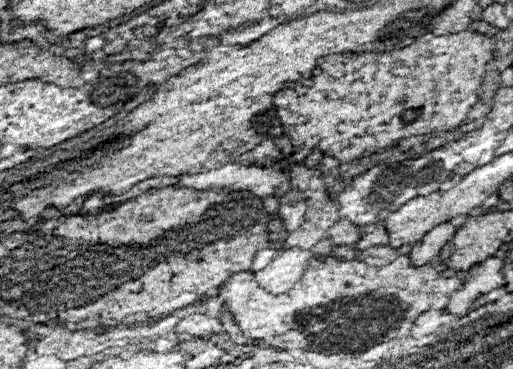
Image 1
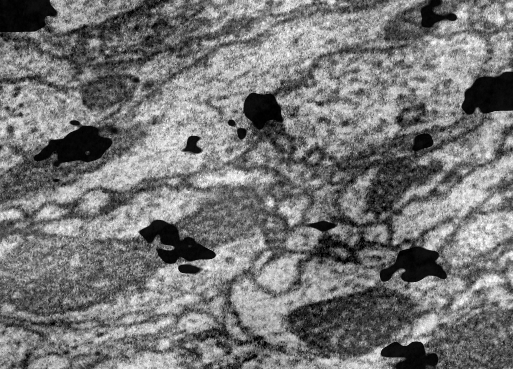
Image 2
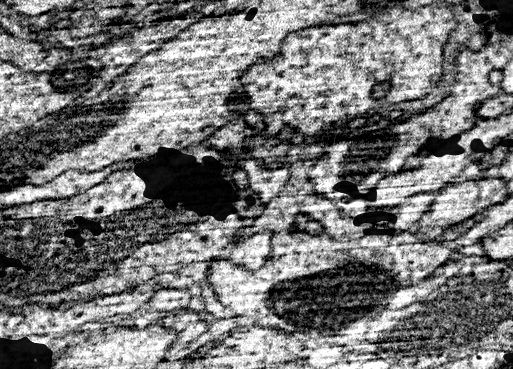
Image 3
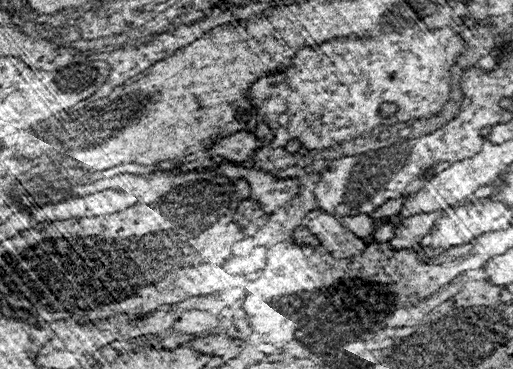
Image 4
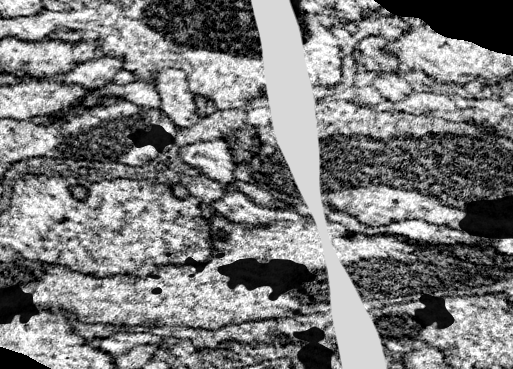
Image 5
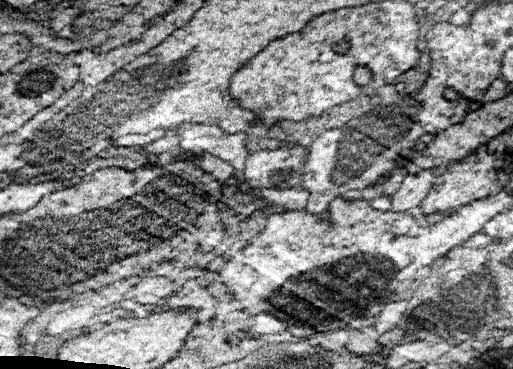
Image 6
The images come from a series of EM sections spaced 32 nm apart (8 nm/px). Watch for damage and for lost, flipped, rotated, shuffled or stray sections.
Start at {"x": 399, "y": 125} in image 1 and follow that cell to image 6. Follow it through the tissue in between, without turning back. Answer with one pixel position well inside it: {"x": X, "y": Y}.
{"x": 298, "y": 77}

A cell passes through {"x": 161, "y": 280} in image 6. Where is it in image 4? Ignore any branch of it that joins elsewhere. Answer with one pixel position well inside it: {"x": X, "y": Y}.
{"x": 195, "y": 323}

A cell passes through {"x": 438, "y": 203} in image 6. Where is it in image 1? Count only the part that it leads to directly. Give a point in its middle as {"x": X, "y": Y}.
{"x": 482, "y": 237}

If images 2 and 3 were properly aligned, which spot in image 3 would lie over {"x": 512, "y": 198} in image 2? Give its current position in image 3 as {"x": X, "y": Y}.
{"x": 486, "y": 169}

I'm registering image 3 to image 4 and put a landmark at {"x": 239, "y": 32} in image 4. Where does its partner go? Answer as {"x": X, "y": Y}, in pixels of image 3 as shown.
{"x": 226, "y": 22}

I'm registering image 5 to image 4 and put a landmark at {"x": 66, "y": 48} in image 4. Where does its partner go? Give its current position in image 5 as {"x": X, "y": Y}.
{"x": 391, "y": 356}

